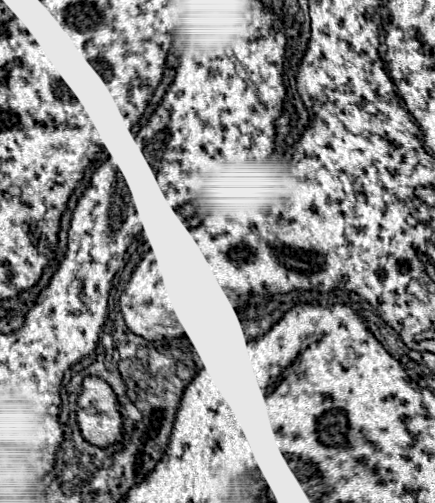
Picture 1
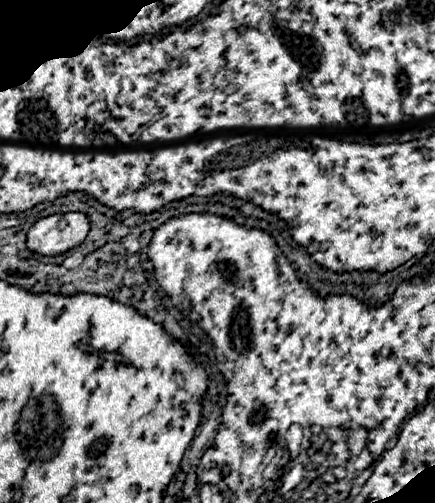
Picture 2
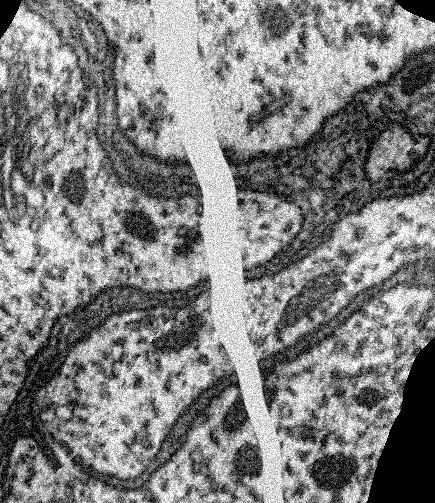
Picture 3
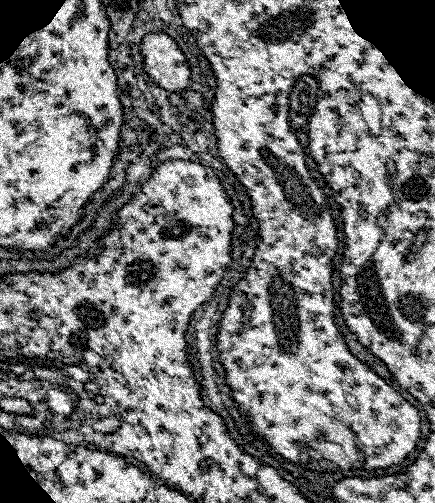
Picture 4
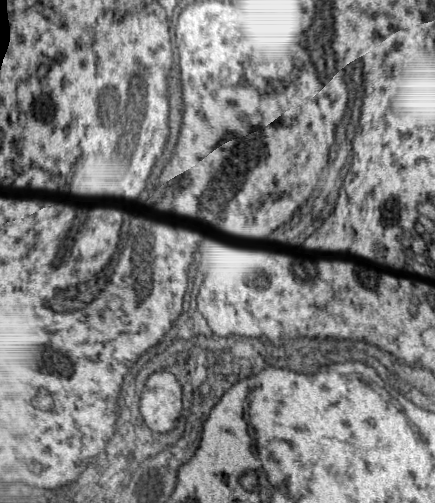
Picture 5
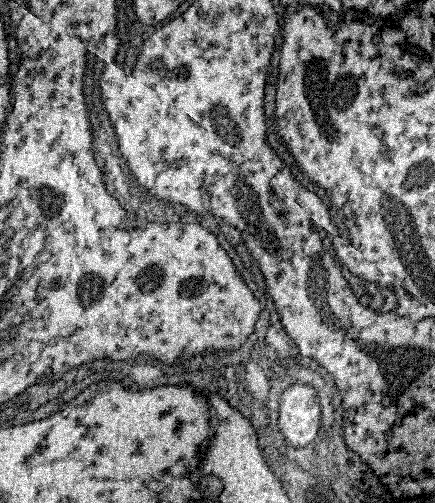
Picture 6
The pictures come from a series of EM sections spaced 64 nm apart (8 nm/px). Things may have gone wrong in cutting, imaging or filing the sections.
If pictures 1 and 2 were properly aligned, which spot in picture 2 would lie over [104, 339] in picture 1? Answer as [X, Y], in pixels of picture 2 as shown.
[129, 210]

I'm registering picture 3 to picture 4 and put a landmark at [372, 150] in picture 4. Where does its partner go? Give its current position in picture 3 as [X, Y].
[391, 347]

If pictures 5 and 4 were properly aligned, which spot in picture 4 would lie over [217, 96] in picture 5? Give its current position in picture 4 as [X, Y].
[339, 387]

